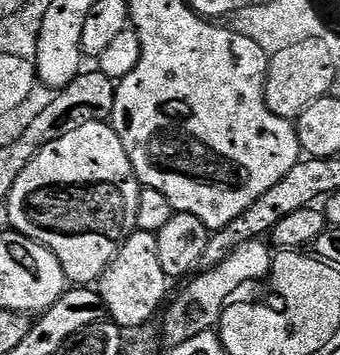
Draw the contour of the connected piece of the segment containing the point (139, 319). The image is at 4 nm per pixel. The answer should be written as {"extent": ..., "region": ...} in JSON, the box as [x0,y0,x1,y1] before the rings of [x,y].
{"extent":[96,230,168,329],"region":[[[135,230],[133,235],[126,238],[124,245],[96,284],[98,295],[106,306],[107,316],[123,329],[144,326],[154,314],[159,314],[160,308],[167,302],[168,276],[164,273],[164,265],[160,265],[160,257],[156,253],[157,240],[157,235]]]}

